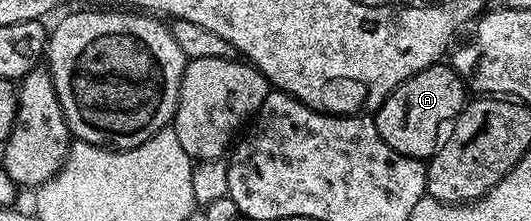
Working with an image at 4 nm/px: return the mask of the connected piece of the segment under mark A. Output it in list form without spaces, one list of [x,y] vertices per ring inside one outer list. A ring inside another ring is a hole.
[[[437,63],[406,79],[375,110],[378,135],[394,151],[407,157],[431,158],[442,141],[442,130],[460,113],[466,104],[464,80],[448,63]]]

